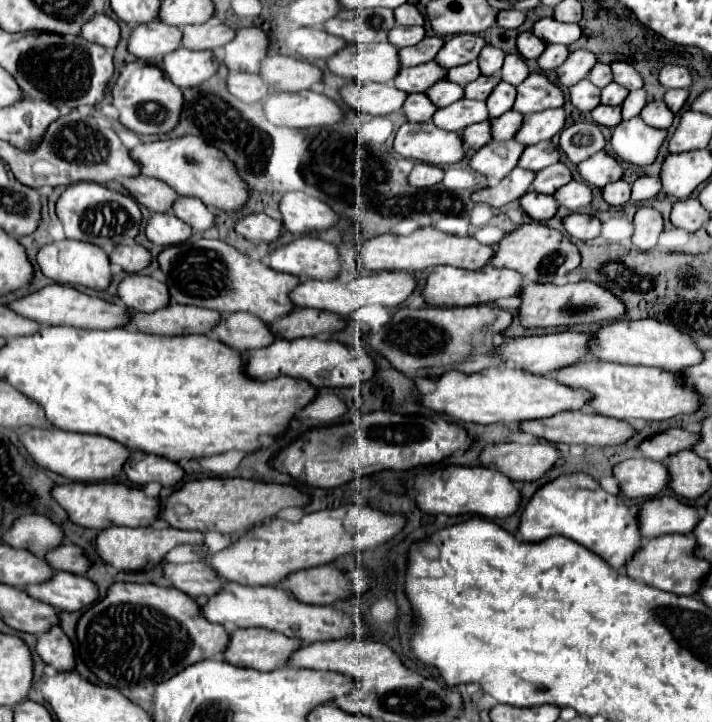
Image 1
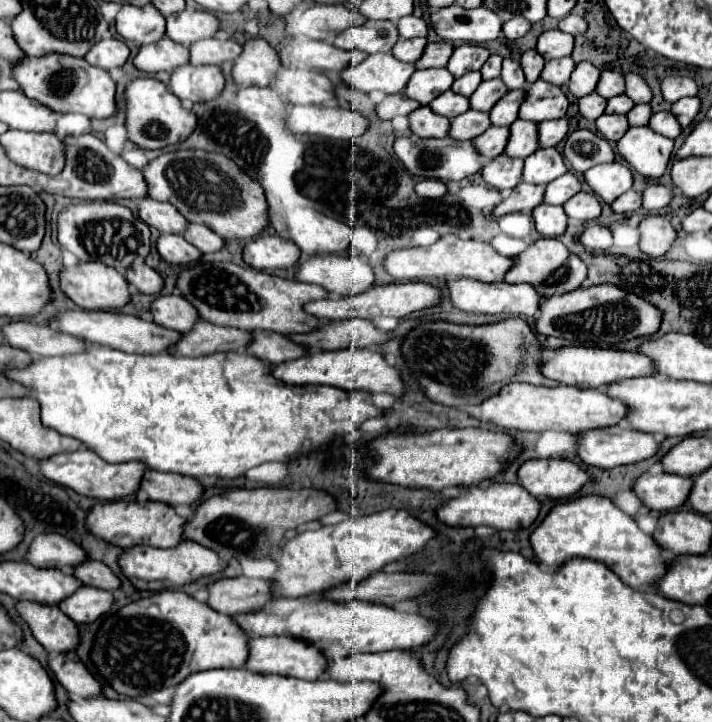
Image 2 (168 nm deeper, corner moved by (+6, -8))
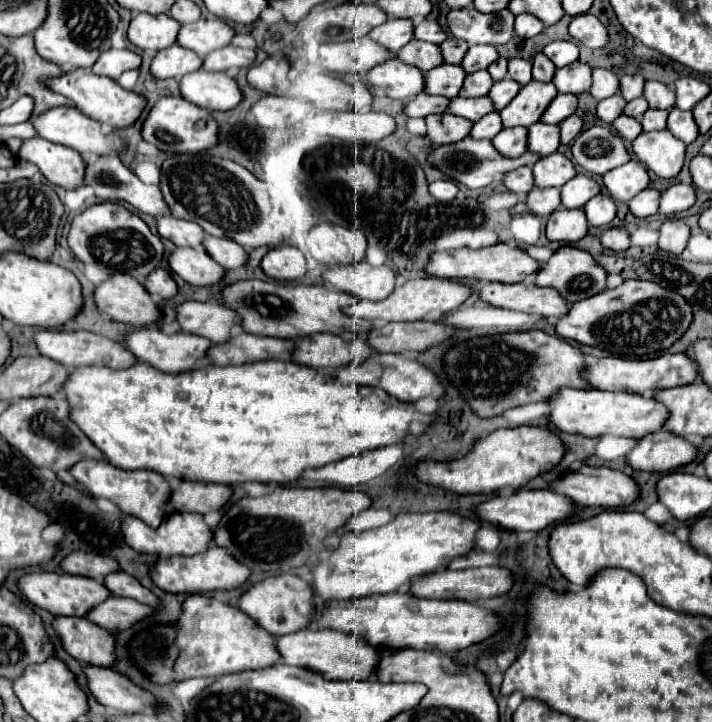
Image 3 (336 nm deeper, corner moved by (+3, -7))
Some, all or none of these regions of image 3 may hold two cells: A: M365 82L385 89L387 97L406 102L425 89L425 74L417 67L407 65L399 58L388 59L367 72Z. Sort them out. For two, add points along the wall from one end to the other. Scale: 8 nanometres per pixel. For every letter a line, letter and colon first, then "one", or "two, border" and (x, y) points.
A: one

